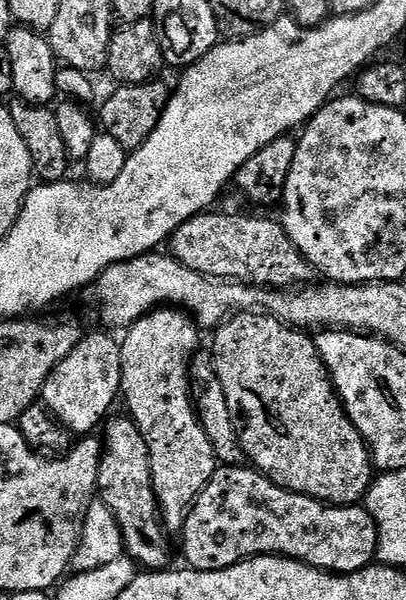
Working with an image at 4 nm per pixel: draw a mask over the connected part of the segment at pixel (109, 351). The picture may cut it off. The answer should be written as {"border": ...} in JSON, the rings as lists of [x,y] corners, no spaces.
{"border":[[[92,333],[89,337],[87,334],[78,343],[78,347],[74,347],[74,351],[70,351],[70,355],[66,355],[66,359],[58,363],[58,367],[54,367],[50,379],[46,379],[42,394],[43,404],[73,434],[91,434],[96,431],[92,429],[101,428],[102,422],[109,416],[107,413],[111,411],[112,404],[115,401],[117,404],[121,396],[121,375],[120,341],[107,337],[104,333]]]}

